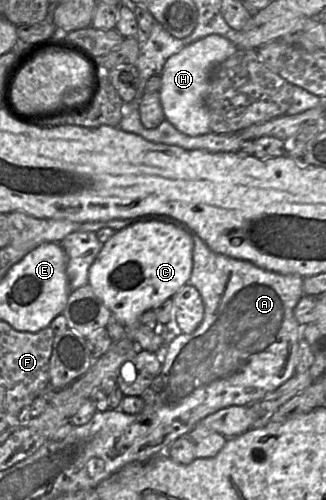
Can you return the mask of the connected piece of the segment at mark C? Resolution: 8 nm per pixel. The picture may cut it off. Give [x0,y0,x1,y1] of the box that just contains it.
[88,221,193,353]

